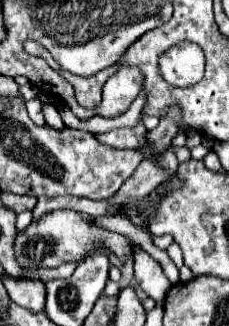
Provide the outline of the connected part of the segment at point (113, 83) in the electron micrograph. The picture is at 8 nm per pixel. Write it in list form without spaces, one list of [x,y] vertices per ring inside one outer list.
[[[124,66],[106,80],[104,90],[102,90],[102,102],[96,106],[96,110],[82,108],[82,106],[68,106],[68,108],[80,120],[88,120],[94,114],[104,116],[104,118],[116,118],[128,110],[128,106],[132,104],[132,100],[138,96],[140,90],[142,90],[140,68]]]

